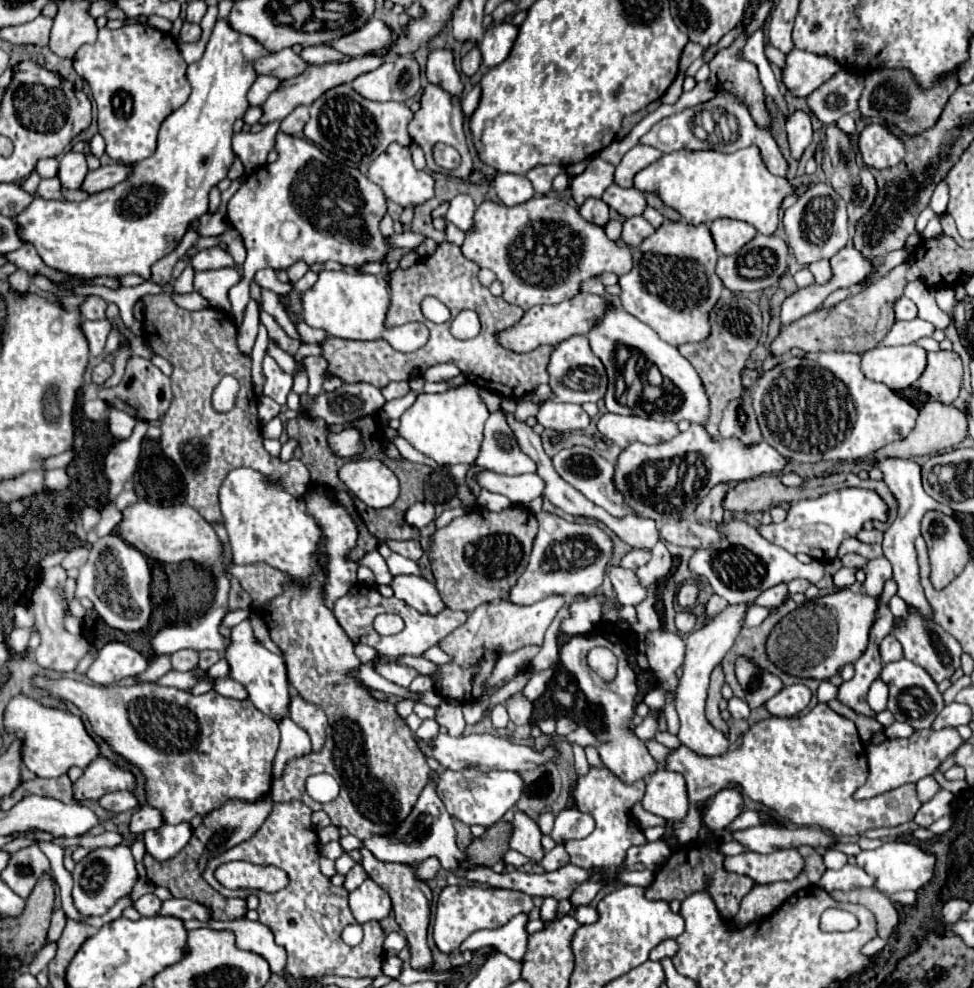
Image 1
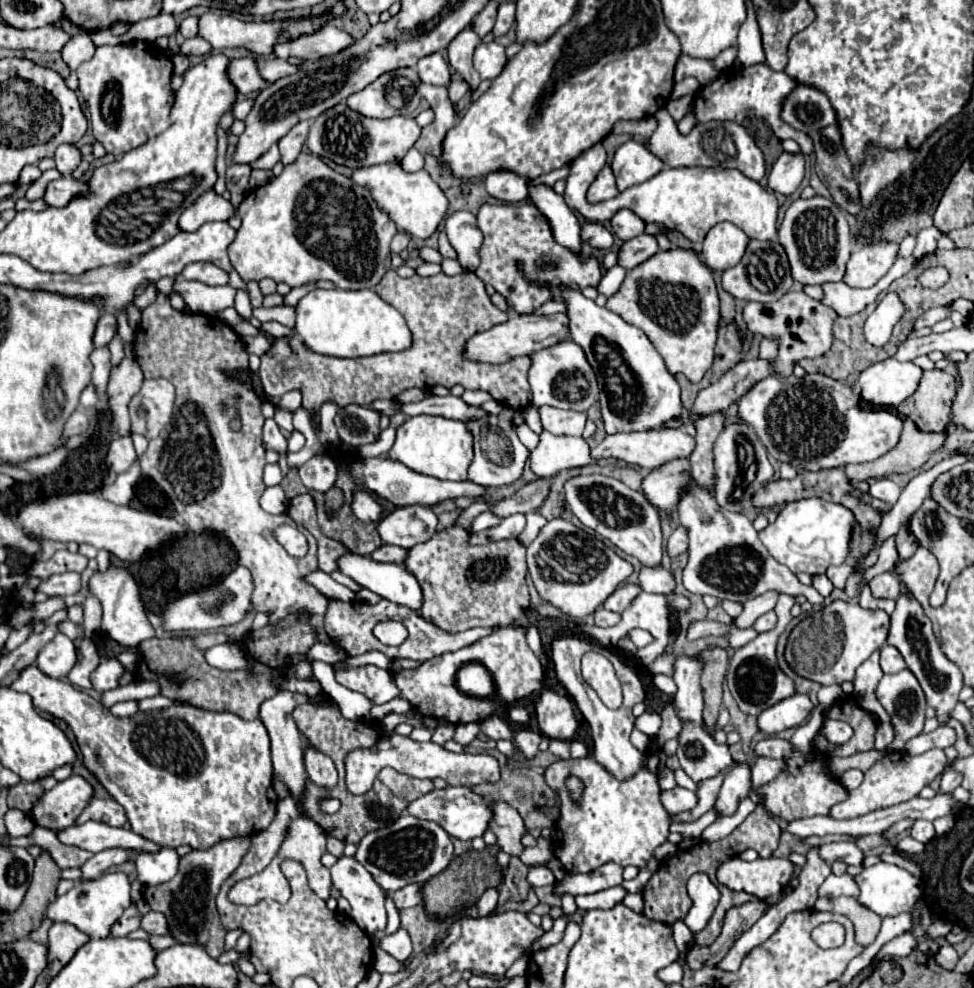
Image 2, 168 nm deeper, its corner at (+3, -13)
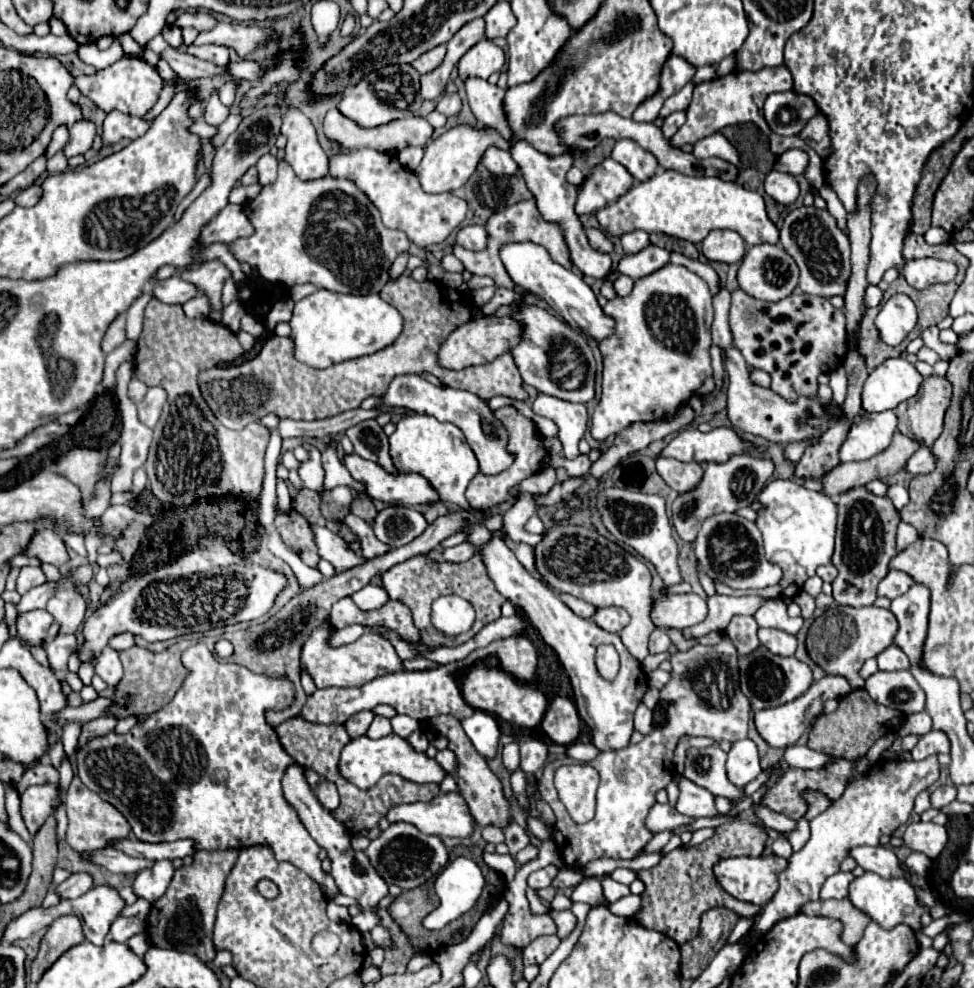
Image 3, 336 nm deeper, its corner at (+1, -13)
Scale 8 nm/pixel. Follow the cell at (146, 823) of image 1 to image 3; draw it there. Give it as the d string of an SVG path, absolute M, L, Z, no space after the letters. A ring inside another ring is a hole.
M72 874L52 890L60 896L60 900L66 900L66 898L78 898L86 894L90 888L92 888L92 878L88 874Z

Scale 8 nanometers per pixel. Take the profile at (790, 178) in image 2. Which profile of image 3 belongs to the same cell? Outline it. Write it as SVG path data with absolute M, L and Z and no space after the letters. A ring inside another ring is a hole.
M776 170L766 176L764 186L766 186L766 194L784 206L790 206L800 194L800 188L798 188L798 182L794 180L794 176L776 172Z

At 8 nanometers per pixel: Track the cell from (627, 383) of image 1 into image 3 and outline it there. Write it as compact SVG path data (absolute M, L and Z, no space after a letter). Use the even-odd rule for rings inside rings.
M512 242L512 244L506 244L500 248L500 258L506 266L506 272L518 286L544 298L548 302L548 306L552 310L556 310L562 316L562 320L568 322L572 328L584 332L586 336L592 336L594 340L600 340L600 338L606 338L608 334L612 334L614 322L612 322L612 318L608 318L602 312L590 286L582 280L582 276L578 276L572 270L564 268L562 264L554 262L544 246L534 244L534 242Z

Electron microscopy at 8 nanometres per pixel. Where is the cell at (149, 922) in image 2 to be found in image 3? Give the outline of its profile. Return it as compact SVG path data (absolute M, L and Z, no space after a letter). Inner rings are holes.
M140 898L132 906L124 906L124 910L120 912L120 916L136 916L140 920L146 920L148 918L148 910L150 910L150 904Z

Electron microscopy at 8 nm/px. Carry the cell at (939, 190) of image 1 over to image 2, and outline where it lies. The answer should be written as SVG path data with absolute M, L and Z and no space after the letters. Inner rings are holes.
M930 226L930 228L924 228L920 234L918 234L918 244L914 248L914 258L922 258L924 254L930 254L936 250L936 240L942 236L942 232L936 228L936 226Z

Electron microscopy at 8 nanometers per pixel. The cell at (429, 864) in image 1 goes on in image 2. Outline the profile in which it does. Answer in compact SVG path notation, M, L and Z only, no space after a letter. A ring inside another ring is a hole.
M410 884L402 890L398 890L394 894L394 902L396 902L396 908L410 908L410 906L418 906L422 904L424 896L422 896L422 884Z

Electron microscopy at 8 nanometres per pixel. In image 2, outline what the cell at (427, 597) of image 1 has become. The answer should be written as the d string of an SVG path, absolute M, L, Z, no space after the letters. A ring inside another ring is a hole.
M346 554L338 560L338 566L342 574L350 576L370 592L410 610L422 608L422 588L406 566L382 564L358 554Z

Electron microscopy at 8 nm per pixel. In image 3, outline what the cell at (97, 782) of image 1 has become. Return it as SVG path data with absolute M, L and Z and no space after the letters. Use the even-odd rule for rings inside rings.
M42 784L42 786L30 786L20 796L20 814L30 834L36 834L36 830L44 824L44 818L56 810L60 802L58 786L54 784Z

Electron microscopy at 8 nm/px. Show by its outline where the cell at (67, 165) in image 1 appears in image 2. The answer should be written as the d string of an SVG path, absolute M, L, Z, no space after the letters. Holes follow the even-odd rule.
M66 144L66 146L58 146L54 160L56 160L58 172L60 172L62 176L70 176L70 174L78 168L82 156L80 156L80 150L78 150L76 146Z

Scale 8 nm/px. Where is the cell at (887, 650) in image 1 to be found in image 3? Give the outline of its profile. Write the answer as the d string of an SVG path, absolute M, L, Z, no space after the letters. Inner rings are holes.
M892 644L892 646L888 646L884 652L880 652L880 654L876 656L876 660L878 660L878 668L880 668L880 670L886 670L886 672L910 668L908 656L906 656L896 644Z

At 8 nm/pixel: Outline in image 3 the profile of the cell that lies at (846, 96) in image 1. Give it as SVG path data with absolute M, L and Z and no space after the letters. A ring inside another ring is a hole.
M774 92L764 102L764 118L770 130L778 136L796 136L804 128L804 122L818 114L812 98L804 94Z

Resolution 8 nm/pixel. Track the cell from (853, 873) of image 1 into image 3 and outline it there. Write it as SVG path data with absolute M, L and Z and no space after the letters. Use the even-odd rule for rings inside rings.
M838 872L834 874L832 878L828 878L820 890L820 898L822 900L830 900L830 898L836 898L836 900L842 900L848 896L848 884L854 880L852 872Z

